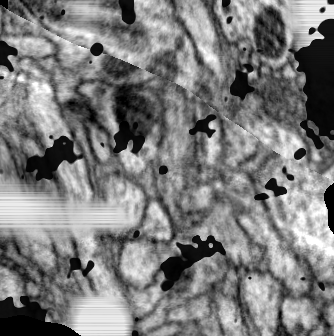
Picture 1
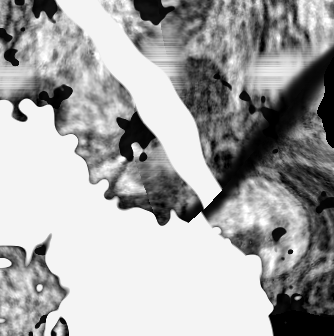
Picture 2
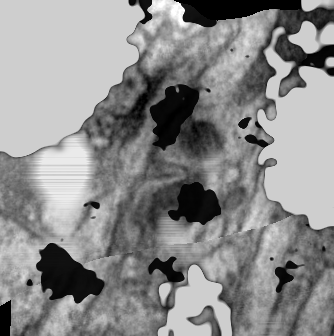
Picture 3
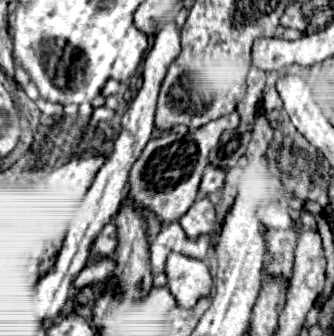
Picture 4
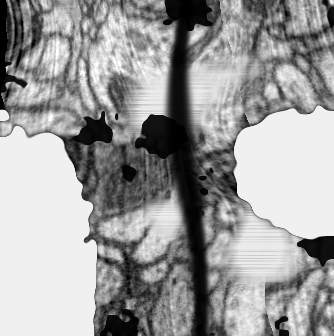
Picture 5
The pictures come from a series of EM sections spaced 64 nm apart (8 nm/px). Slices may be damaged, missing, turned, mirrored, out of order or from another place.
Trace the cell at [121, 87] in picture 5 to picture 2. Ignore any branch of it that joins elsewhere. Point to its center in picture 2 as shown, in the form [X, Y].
[57, 78]

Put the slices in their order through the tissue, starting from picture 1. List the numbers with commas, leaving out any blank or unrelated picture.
1, 3, 4, 5, 2

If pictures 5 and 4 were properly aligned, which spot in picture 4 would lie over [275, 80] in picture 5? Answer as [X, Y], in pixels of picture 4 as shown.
[272, 85]

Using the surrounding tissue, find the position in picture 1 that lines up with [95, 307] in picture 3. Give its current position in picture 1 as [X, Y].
[242, 238]

